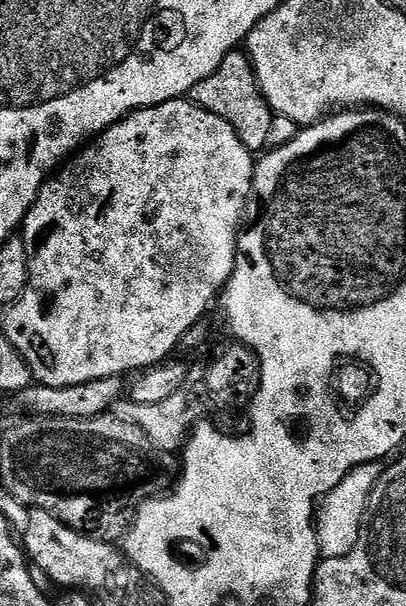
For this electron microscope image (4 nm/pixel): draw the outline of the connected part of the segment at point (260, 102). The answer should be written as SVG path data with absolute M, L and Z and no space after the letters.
M234 51L227 54L223 63L219 63L219 67L215 67L207 79L195 83L187 97L193 104L203 107L203 111L211 111L211 115L219 115L219 119L231 123L235 135L239 135L239 143L243 143L250 153L257 155L266 148L274 112L261 93L248 52Z

